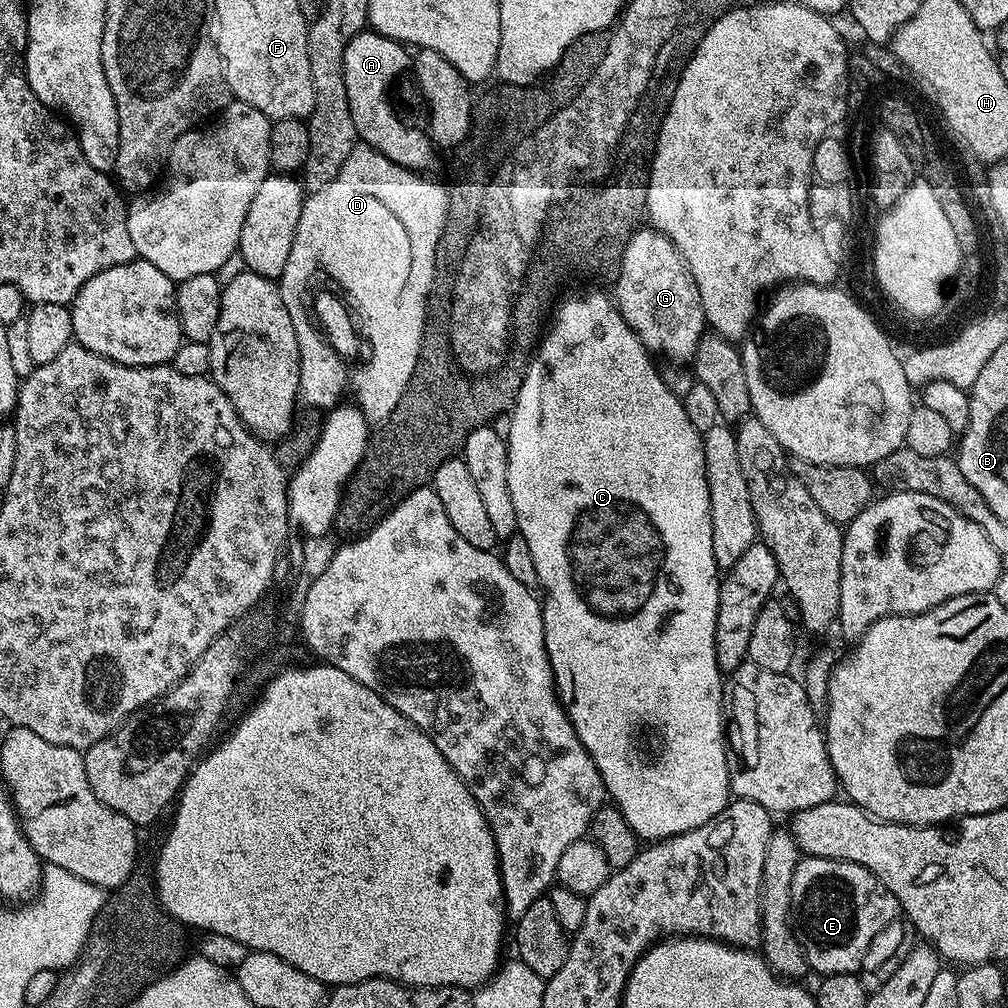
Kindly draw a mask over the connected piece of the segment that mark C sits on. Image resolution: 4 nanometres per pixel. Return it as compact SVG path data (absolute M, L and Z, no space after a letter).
M611 295L588 296L572 300L569 304L562 302L551 320L528 361L518 398L510 409L512 421L506 431L510 498L516 511L518 535L526 538L526 546L530 546L530 558L538 574L546 654L556 679L560 705L594 766L598 766L607 799L624 815L627 831L641 836L644 842L669 840L671 836L709 824L729 804L732 791L728 769L730 749L726 743L726 680L716 657L716 623L722 576L714 562L704 437L694 422L690 422L683 399L677 393L675 396L660 377L652 361L655 360L653 355L638 334L630 330Z

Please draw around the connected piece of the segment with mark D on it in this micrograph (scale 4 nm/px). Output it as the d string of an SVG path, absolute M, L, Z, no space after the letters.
M360 142L354 150L350 150L350 158L346 158L342 170L338 170L338 175L327 186L305 195L302 214L298 218L298 230L294 230L294 246L290 246L290 258L286 258L286 270L282 270L278 287L282 302L286 302L286 310L290 314L298 342L299 399L307 407L321 410L337 407L341 403L340 395L348 384L348 372L340 361L341 353L328 352L328 348L316 340L316 332L308 332L308 316L304 316L304 300L300 300L300 296L304 296L304 276L308 276L316 264L324 264L324 268L328 268L328 272L332 272L332 276L336 276L336 280L340 280L340 284L344 284L344 288L356 296L356 304L364 304L360 312L376 312L377 352L352 376L355 407L360 409L365 420L383 422L388 419L394 406L398 406L416 369L420 347L424 344L424 324L428 320L436 251L448 217L449 189L428 178L410 168L398 166L398 162L390 162L386 154Z

